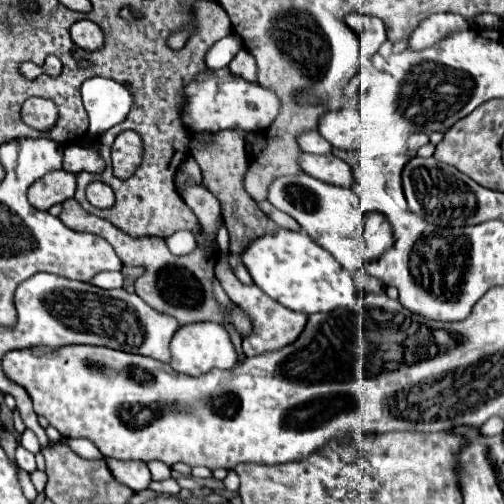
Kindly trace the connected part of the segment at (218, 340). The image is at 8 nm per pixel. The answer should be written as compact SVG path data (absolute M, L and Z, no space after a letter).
M191 323L181 325L171 339L171 367L185 375L203 375L215 367L231 369L237 363L237 353L229 333L219 323Z

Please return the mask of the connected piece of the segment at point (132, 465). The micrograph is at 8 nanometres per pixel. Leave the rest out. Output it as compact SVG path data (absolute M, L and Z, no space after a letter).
M105 459L105 461L111 473L133 491L147 489L149 483L153 481L149 467L143 461L117 461L117 459Z

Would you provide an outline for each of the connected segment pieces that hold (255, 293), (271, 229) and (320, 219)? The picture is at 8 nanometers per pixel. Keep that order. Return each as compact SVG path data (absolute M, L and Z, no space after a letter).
M227 255L221 257L221 283L225 285L225 291L229 295L229 299L233 303L237 303L253 321L253 333L249 337L243 339L243 353L245 355L257 355L257 353L265 353L265 351L273 351L273 349L281 349L289 343L293 343L299 333L303 331L305 323L307 323L307 315L305 313L297 313L291 311L287 307L283 307L281 303L277 303L275 299L271 299L263 289L259 289L257 285L245 285L241 283L233 269L229 267L229 259Z
M233 129L233 131L219 131L213 135L213 143L209 147L201 147L197 139L191 139L191 155L199 163L203 171L203 185L219 199L221 203L221 215L227 223L229 231L229 253L241 255L247 245L251 245L255 239L275 233L277 225L261 213L259 205L245 193L243 179L245 179L245 169L249 167L249 157L245 149L245 131Z
M303 173L293 177L279 177L277 181L273 181L273 185L269 187L269 203L299 221L309 237L317 245L327 249L341 263L341 267L351 273L361 269L365 261L377 261L377 257L381 257L393 245L393 229L389 227L389 221L383 213L367 213L363 225L361 203L355 197L353 189L335 187Z

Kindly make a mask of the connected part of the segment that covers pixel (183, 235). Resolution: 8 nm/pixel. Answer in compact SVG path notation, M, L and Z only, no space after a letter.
M177 231L171 237L165 237L165 243L167 243L169 251L175 255L187 255L193 249L197 249L197 241L191 231Z

